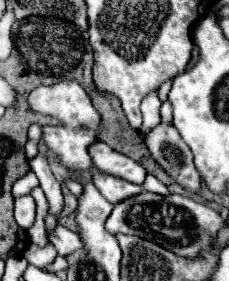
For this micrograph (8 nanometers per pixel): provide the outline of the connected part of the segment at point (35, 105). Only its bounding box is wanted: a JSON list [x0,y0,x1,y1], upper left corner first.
[29,80,99,173]

